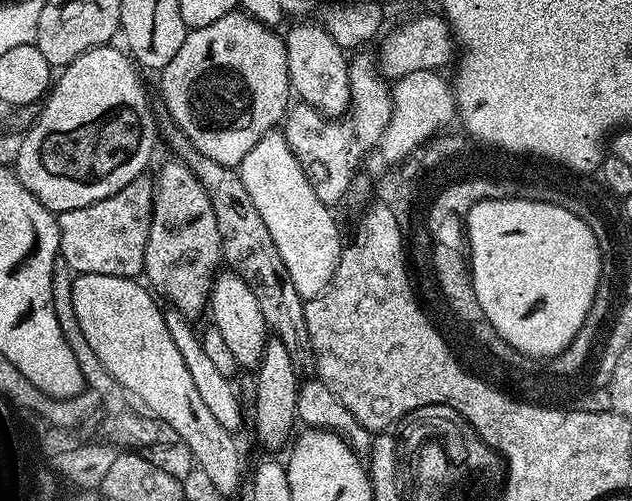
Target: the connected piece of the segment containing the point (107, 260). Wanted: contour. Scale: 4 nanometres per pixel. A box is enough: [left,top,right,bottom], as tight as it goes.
[58,174,154,279]

